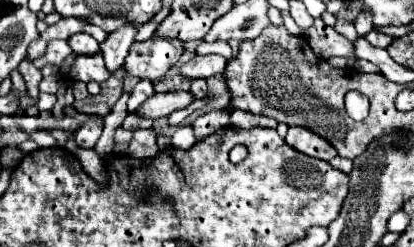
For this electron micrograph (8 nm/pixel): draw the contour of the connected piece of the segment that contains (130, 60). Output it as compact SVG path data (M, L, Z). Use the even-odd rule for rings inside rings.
M153 36L149 42L131 46L123 68L141 80L159 80L173 68L181 54L183 44L175 40L157 40L157 36Z

